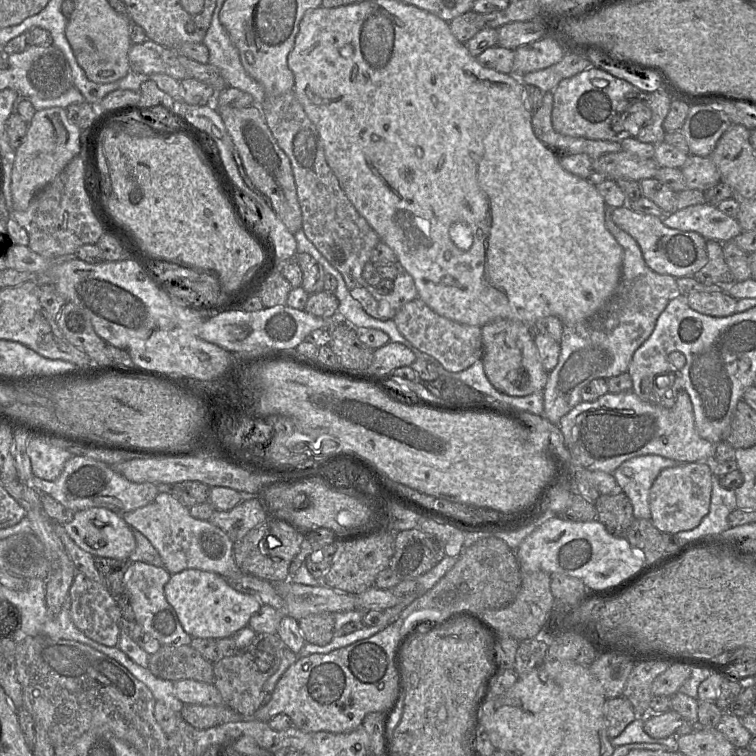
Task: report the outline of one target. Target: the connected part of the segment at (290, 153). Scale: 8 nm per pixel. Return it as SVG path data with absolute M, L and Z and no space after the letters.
M294 89L278 96L266 96L265 94L261 110L272 135L290 160L302 212L302 229L305 235L329 263L341 273L351 296L361 304L368 315L379 320L393 319L406 303L418 298L413 277L407 272L401 271L393 280L393 290L387 295L379 294L375 287L370 286L363 279L363 268L371 260L371 253L380 242L380 238L366 219L358 213L341 188L336 175L326 161L318 130L298 101Z

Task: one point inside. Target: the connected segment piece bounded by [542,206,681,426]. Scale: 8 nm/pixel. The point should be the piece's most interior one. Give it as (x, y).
(602, 347)

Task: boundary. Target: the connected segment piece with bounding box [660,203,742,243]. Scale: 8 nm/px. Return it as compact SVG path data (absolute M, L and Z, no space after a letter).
M706 203L689 206L660 219L669 228L696 232L707 241L726 243L742 232L736 217L730 217Z

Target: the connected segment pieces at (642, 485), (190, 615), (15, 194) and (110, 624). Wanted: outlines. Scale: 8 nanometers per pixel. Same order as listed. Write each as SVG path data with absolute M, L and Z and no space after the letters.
M642 455L624 461L613 475L617 484L629 498L635 519L651 520L650 488L659 473L669 467L685 465L660 455Z
M186 569L171 575L169 581L164 586L164 594L168 603L175 610L184 631L192 638L218 640L232 637L238 630L248 626L251 616L258 612L262 606L254 596L233 589L219 574L198 569Z
M53 107L36 111L27 134L13 156L11 192L13 209L25 211L33 197L45 188L81 151L81 132L72 123L66 108Z
M77 572L68 596L71 600L70 618L74 625L88 638L108 647L117 647L122 618L116 598L110 594L106 585Z

